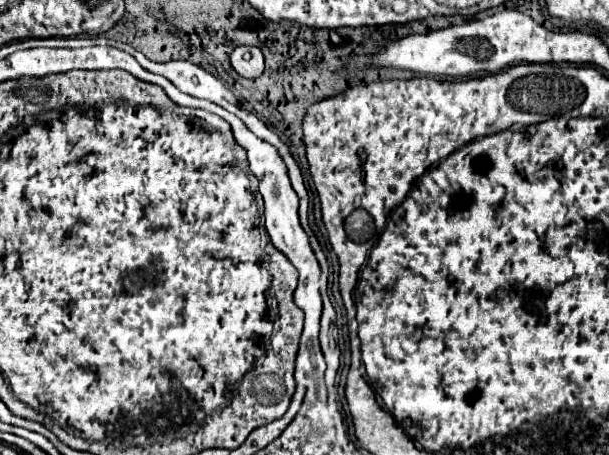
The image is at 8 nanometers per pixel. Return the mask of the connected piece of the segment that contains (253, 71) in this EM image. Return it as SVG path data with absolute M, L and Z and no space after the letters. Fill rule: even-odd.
M237 47L231 53L231 67L245 79L257 79L263 75L265 59L259 47ZM251 53L251 59L245 59L243 55Z

